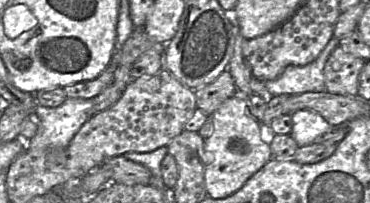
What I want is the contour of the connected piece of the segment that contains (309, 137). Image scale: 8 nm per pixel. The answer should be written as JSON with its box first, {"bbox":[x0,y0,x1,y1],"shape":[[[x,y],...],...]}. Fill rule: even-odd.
{"bbox":[290,110,332,147],"shape":[[[298,110],[291,114],[292,131],[290,136],[295,140],[298,147],[313,145],[316,139],[332,127],[320,114],[311,110]]]}

